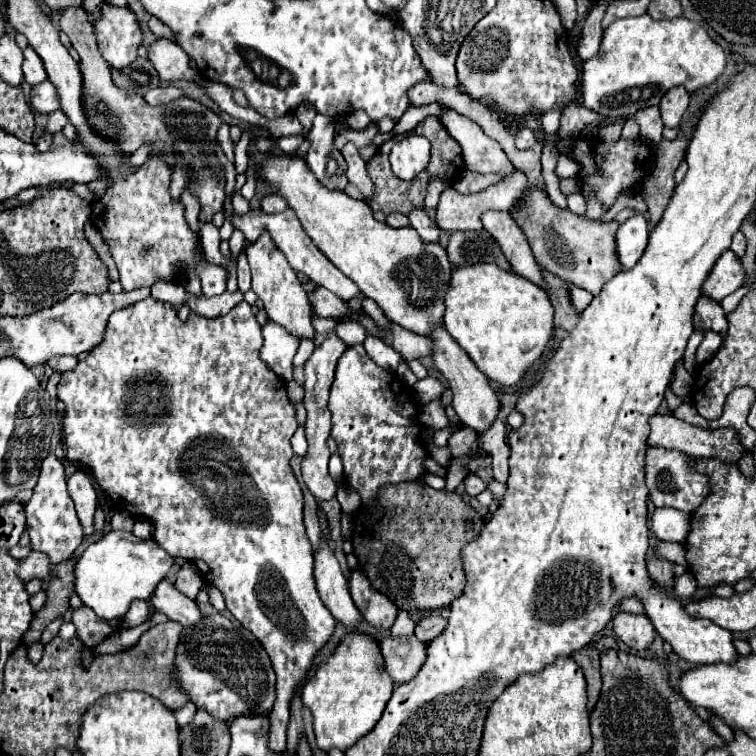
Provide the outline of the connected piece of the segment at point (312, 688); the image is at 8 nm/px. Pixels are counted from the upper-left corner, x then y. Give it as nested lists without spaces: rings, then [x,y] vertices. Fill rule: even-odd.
[[[362,633],[346,635],[334,655],[320,665],[302,687],[302,705],[308,707],[314,717],[318,747],[326,753],[334,747],[348,749],[362,735],[370,733],[380,721],[392,689],[392,681],[382,671],[378,643]]]

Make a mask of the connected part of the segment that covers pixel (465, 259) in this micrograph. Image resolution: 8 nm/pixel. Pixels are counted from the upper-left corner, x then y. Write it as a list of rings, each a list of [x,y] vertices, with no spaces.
[[[452,231],[446,247],[448,259],[454,267],[478,265],[478,263],[496,263],[500,269],[510,271],[510,263],[502,255],[496,239],[492,249],[492,237],[488,231]]]

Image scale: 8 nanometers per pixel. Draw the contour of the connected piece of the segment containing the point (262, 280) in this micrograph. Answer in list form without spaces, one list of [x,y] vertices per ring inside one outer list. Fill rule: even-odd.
[[[264,231],[254,243],[246,247],[246,257],[252,269],[252,291],[262,299],[268,319],[272,319],[274,323],[282,323],[282,327],[288,327],[288,331],[292,331],[300,339],[314,335],[310,323],[308,293],[303,289],[285,255],[272,243],[268,231]]]

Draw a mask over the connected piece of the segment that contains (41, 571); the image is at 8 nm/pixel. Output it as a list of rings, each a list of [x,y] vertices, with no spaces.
[[[34,551],[30,557],[22,559],[20,563],[20,579],[28,581],[28,579],[44,579],[52,569],[52,561],[48,559],[48,555],[40,553],[40,551]]]

